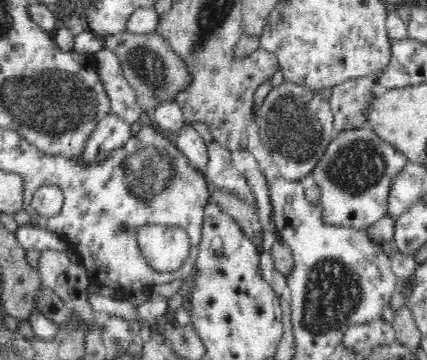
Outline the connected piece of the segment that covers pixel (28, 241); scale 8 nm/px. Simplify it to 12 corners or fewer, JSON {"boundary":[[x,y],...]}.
{"boundary":[[37,224],[19,226],[19,244],[26,250],[67,252],[64,238]]}

